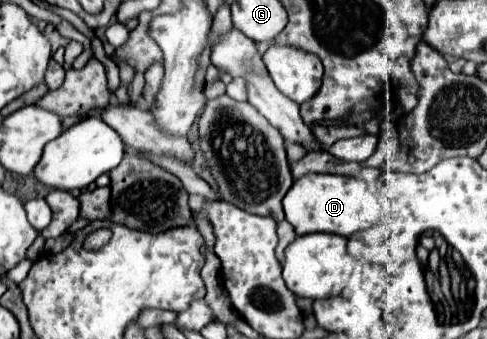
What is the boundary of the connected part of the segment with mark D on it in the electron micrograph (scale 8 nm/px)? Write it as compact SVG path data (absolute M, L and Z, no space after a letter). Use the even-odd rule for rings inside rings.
M305 174L295 180L283 198L283 208L287 222L293 224L299 236L311 232L331 232L347 238L353 232L375 226L381 216L379 198L363 180L337 174Z

